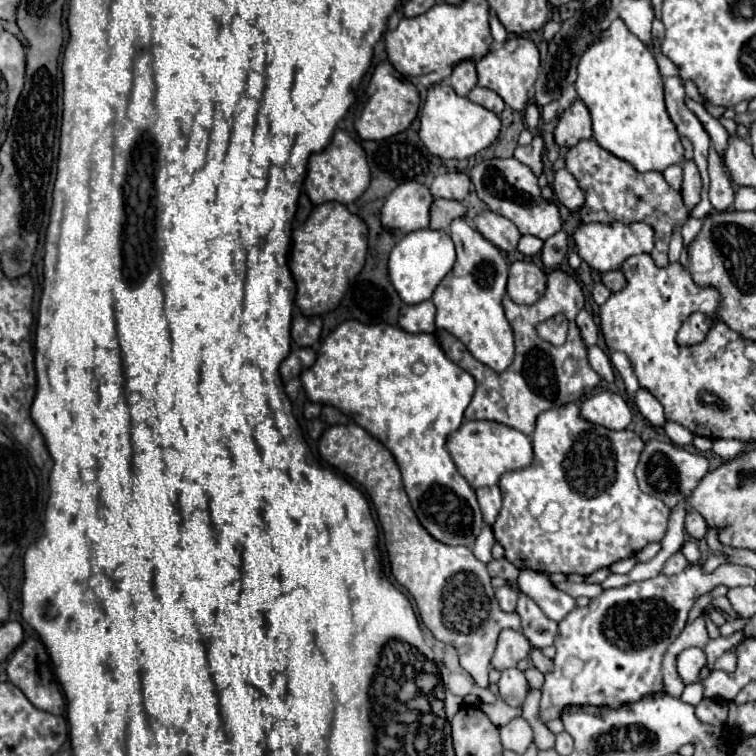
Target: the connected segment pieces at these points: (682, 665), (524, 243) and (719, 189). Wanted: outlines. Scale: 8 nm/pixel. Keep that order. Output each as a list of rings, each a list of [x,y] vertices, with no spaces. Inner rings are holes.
[[[687,648],[677,656],[677,670],[685,684],[699,680],[699,672],[703,668],[703,650]]]
[[[521,236],[519,244],[517,244],[517,250],[523,254],[523,256],[533,256],[533,254],[539,254],[543,248],[543,240],[535,238],[535,236]]]
[[[711,148],[709,150],[709,178],[711,178],[711,186],[709,186],[709,200],[713,204],[713,208],[717,212],[723,212],[727,208],[733,206],[733,198],[735,192],[731,188],[729,178],[723,172],[723,164],[719,154]]]

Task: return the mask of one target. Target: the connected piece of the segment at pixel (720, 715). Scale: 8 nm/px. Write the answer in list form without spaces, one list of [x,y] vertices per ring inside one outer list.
[[[703,698],[697,708],[697,718],[703,722],[703,724],[725,724],[727,720],[727,704],[725,702],[715,702],[715,700],[709,700],[709,698]]]

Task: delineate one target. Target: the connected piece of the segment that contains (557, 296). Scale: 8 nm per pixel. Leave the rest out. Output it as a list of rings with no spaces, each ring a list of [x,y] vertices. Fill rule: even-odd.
[[[551,270],[547,274],[545,296],[541,296],[537,304],[523,306],[523,304],[515,304],[509,296],[505,296],[503,308],[515,332],[515,358],[513,364],[507,368],[507,372],[499,372],[495,374],[495,378],[489,378],[489,368],[483,366],[477,358],[473,358],[473,354],[465,348],[465,344],[461,344],[461,340],[457,340],[453,334],[437,328],[435,338],[443,348],[445,356],[449,356],[449,360],[453,360],[457,366],[465,368],[465,372],[469,372],[477,382],[473,400],[465,410],[465,418],[495,420],[531,436],[535,430],[535,420],[541,412],[557,406],[565,406],[569,402],[579,402],[583,396],[593,392],[593,388],[599,386],[601,382],[599,374],[589,366],[587,346],[583,344],[579,328],[575,324],[575,316],[583,308],[583,292],[571,274],[563,270]],[[555,314],[565,314],[569,322],[567,340],[559,348],[541,340],[535,332],[535,326],[539,322],[545,322]]]

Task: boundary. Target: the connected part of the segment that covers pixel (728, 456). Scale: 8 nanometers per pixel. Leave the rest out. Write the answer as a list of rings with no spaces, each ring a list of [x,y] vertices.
[[[713,440],[713,452],[715,452],[715,456],[729,462],[729,460],[735,460],[741,454],[745,454],[745,442],[741,442],[741,440]]]

